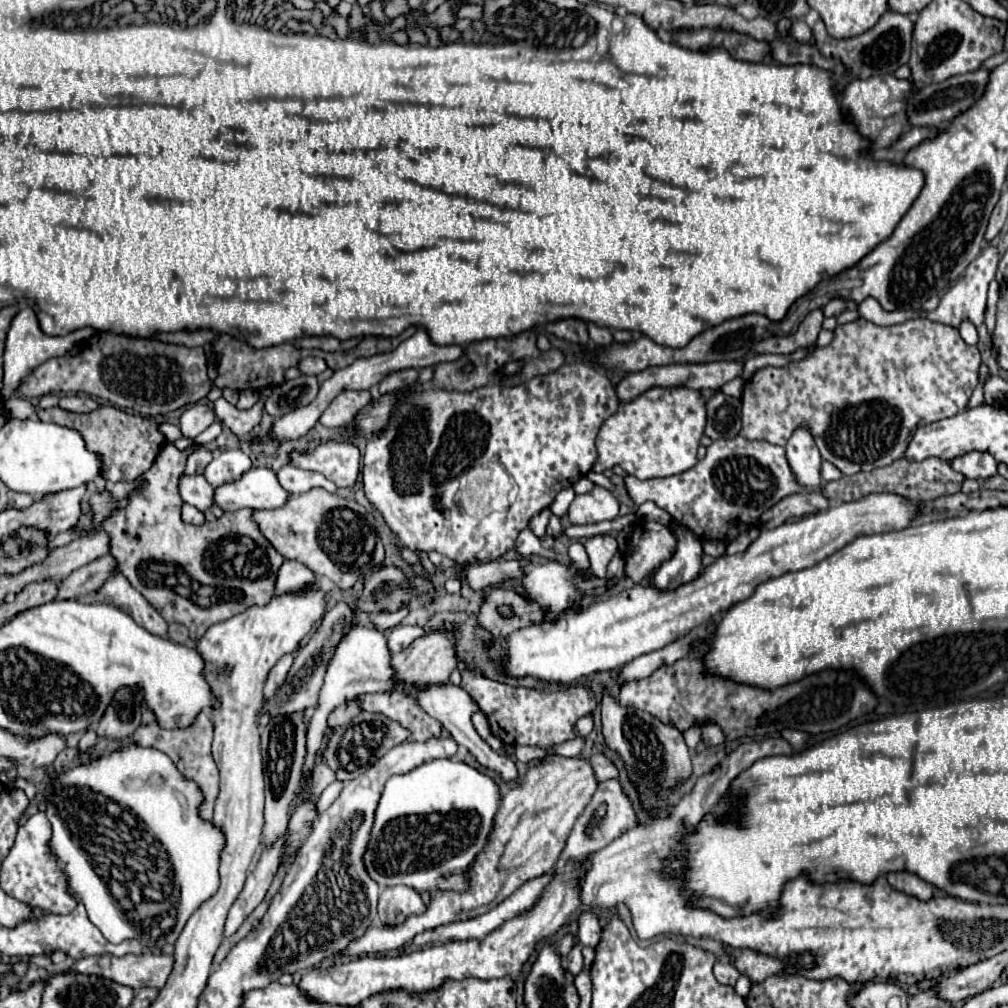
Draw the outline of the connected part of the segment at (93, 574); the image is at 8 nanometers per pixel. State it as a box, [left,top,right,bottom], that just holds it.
[57,554,115,600]

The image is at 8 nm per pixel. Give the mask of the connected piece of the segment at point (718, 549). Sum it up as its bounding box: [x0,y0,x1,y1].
[703,540,726,557]

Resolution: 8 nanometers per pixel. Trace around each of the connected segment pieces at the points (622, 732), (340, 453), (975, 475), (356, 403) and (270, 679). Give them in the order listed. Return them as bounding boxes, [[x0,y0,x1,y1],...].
[[601,694,693,822],[289,440,361,488],[951,452,997,480],[319,390,373,428],[263,654,293,698]]

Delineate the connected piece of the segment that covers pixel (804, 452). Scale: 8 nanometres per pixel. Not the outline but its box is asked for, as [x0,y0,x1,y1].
[787,428,821,490]

